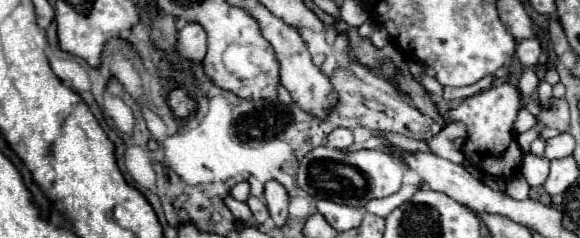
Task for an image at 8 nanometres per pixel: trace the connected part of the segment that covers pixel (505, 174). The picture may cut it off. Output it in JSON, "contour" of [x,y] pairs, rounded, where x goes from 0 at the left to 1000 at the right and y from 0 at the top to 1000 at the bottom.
{"contour":[[[860,349],[840,382],[798,416],[784,458],[767,466],[764,500],[767,517],[798,517],[805,534],[798,651],[812,693],[819,693],[836,735],[874,761],[895,735],[895,702],[902,685],[902,634],[891,601],[891,567],[884,542],[898,450],[902,433],[895,374],[881,349]]]}

